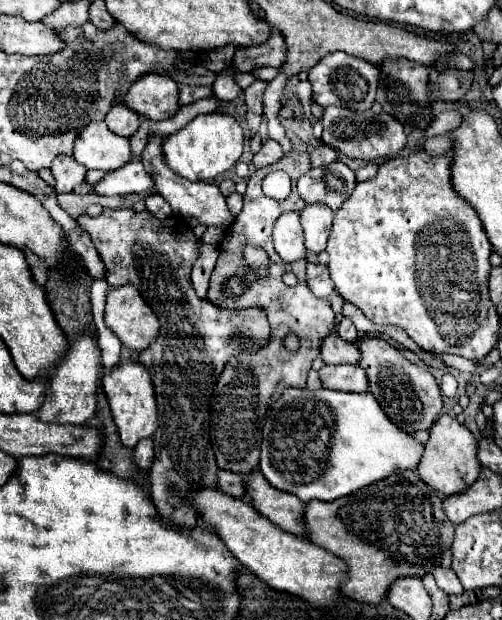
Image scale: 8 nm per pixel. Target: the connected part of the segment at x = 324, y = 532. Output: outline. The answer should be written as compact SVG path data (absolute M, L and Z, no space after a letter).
M413 470L391 474L367 488L361 488L359 492L353 492L351 496L343 496L333 502L307 502L303 526L307 540L333 552L347 564L349 574L341 584L341 594L361 602L379 602L387 594L393 580L401 576L423 576L425 572L431 572L441 562L443 550L451 546L455 532L455 524L451 524L441 510L439 492L423 484L419 474Z

